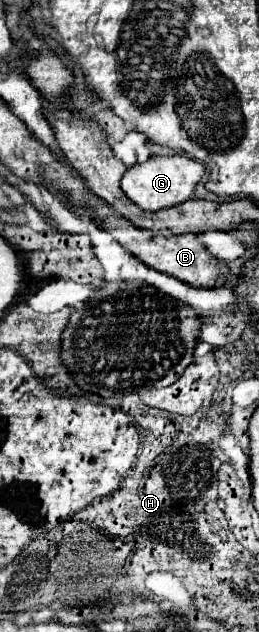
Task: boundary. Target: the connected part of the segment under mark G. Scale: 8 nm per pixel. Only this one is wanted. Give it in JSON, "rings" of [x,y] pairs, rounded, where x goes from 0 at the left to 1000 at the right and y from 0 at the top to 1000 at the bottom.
{"rings":[[[707,245],[575,248],[575,255],[514,261],[506,267],[490,267],[490,274],[475,277],[467,296],[475,296],[483,309],[529,328],[544,328],[560,334],[622,334],[622,331],[676,328],[691,321],[730,318],[745,312],[761,290],[776,286],[784,274],[792,274],[792,264],[737,248],[707,248]]]}

